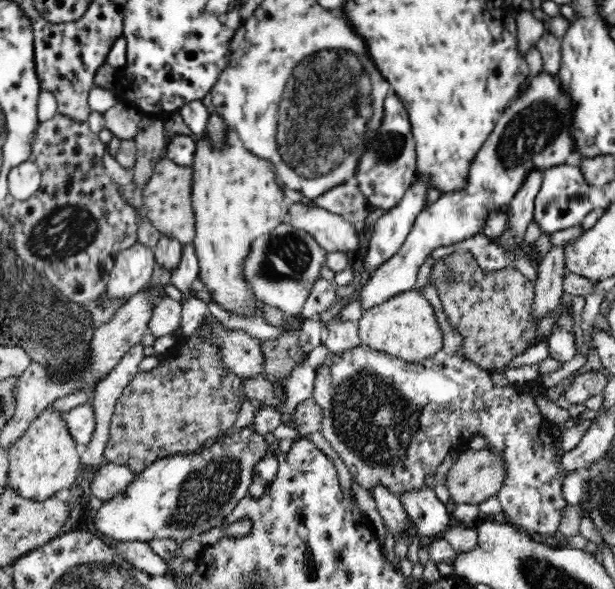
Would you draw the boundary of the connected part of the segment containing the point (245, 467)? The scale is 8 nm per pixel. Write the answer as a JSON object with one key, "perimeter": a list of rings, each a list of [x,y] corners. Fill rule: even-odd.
{"perimeter":[[[252,423],[242,431],[225,435],[216,440],[212,447],[202,449],[198,453],[174,455],[147,465],[146,469],[136,474],[134,481],[124,489],[124,493],[106,499],[102,507],[94,512],[96,527],[107,537],[117,539],[119,542],[173,539],[182,543],[184,539],[190,539],[194,535],[199,537],[205,531],[222,526],[238,502],[248,496],[254,466],[267,455],[268,441],[265,435],[259,435],[254,430],[254,426]]]}

